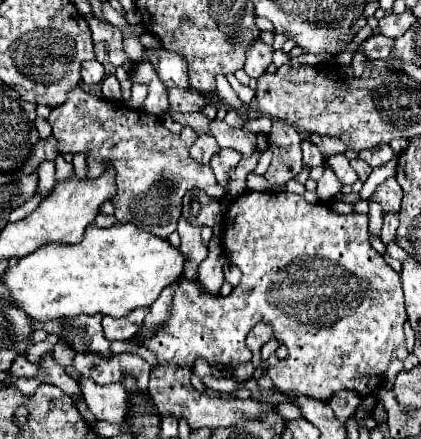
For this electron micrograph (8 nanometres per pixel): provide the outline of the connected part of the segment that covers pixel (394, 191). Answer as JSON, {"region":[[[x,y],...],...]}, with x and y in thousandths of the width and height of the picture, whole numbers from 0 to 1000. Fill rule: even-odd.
{"region":[[[941,405],[912,410],[893,437],[884,442],[884,460],[898,460],[912,483],[950,483],[950,460],[955,460],[955,428],[941,415]]]}

